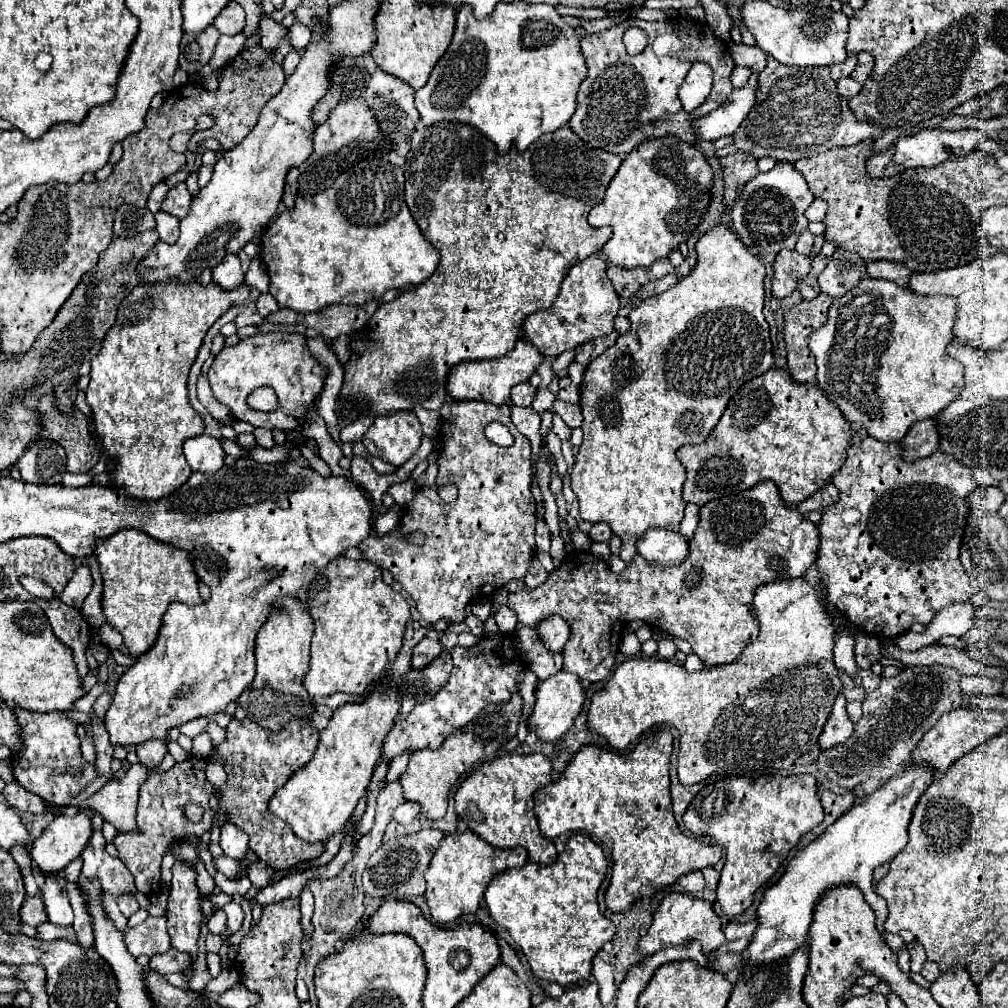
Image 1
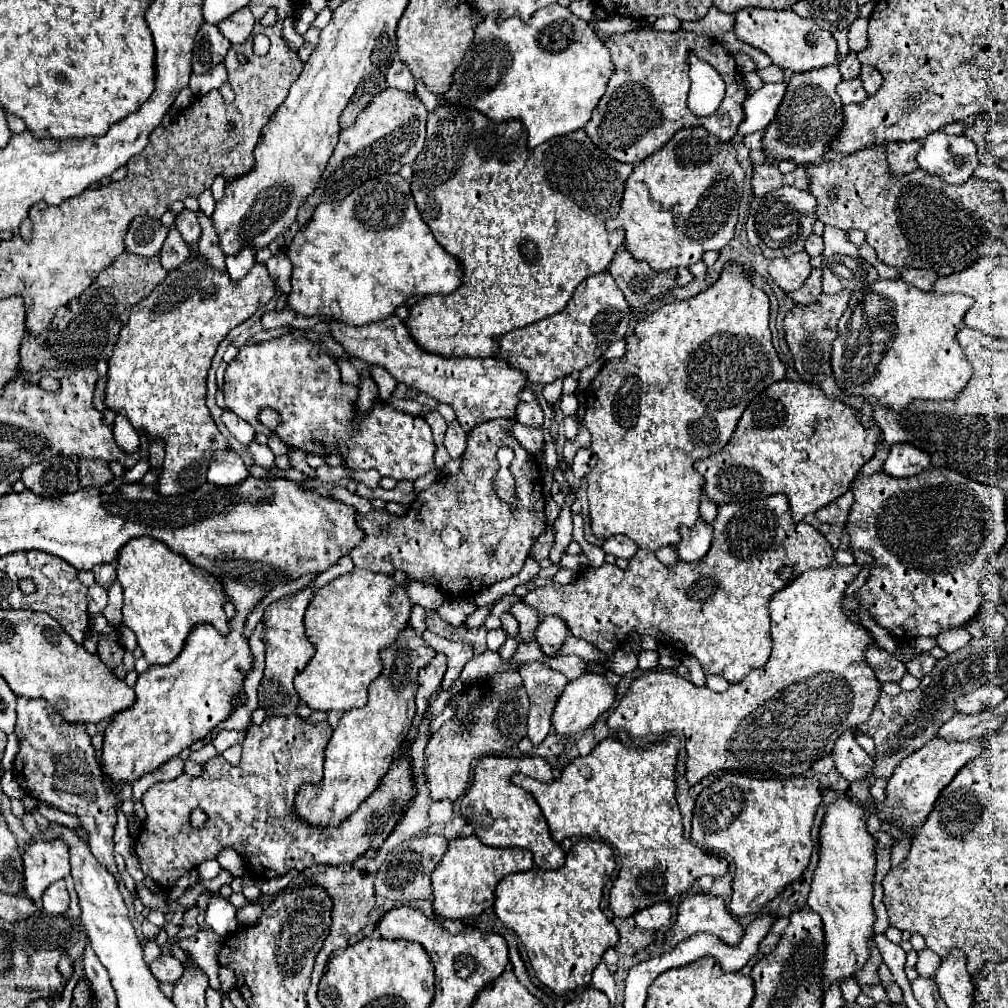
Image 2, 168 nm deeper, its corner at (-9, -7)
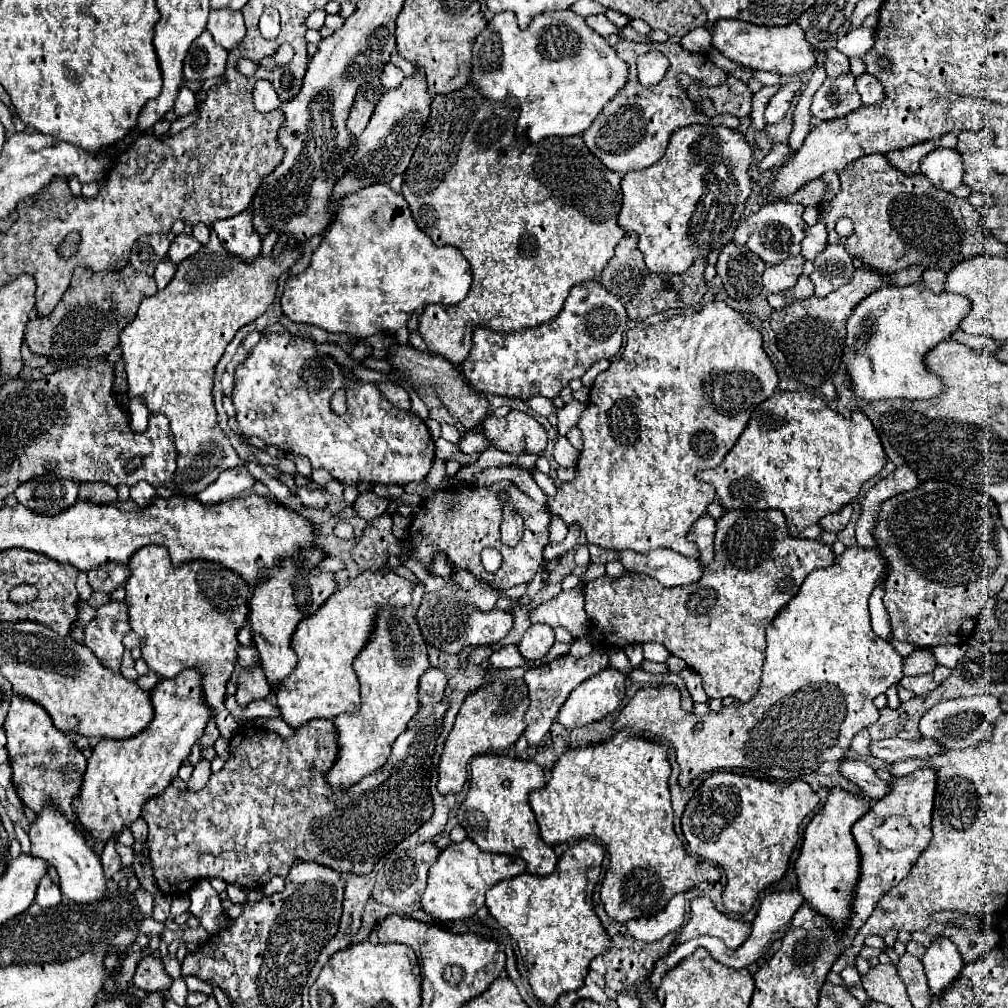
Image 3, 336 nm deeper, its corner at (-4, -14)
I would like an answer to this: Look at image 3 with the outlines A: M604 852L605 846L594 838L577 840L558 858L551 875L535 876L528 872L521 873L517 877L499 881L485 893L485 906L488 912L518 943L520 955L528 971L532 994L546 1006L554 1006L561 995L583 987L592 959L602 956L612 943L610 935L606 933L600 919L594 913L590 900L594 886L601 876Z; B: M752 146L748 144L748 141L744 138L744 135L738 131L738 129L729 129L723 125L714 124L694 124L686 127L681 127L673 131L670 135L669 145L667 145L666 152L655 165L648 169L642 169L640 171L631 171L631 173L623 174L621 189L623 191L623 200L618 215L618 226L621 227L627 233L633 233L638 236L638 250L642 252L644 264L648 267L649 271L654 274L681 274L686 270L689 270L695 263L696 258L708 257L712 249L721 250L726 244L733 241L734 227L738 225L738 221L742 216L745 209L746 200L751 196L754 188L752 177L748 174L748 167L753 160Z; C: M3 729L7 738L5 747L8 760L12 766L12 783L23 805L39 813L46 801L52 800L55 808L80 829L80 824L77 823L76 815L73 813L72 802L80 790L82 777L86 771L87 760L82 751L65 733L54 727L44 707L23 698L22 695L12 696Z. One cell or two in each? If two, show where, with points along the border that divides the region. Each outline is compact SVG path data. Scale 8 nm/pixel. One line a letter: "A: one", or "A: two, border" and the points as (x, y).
A: one
B: one
C: one

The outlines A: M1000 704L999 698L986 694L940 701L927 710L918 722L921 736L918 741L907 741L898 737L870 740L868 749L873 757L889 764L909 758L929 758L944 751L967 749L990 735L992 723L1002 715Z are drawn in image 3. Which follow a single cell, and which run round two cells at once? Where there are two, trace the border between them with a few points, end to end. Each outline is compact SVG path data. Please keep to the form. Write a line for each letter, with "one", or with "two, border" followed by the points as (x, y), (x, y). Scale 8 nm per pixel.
A: two, border (921, 738), (933, 738), (945, 750)

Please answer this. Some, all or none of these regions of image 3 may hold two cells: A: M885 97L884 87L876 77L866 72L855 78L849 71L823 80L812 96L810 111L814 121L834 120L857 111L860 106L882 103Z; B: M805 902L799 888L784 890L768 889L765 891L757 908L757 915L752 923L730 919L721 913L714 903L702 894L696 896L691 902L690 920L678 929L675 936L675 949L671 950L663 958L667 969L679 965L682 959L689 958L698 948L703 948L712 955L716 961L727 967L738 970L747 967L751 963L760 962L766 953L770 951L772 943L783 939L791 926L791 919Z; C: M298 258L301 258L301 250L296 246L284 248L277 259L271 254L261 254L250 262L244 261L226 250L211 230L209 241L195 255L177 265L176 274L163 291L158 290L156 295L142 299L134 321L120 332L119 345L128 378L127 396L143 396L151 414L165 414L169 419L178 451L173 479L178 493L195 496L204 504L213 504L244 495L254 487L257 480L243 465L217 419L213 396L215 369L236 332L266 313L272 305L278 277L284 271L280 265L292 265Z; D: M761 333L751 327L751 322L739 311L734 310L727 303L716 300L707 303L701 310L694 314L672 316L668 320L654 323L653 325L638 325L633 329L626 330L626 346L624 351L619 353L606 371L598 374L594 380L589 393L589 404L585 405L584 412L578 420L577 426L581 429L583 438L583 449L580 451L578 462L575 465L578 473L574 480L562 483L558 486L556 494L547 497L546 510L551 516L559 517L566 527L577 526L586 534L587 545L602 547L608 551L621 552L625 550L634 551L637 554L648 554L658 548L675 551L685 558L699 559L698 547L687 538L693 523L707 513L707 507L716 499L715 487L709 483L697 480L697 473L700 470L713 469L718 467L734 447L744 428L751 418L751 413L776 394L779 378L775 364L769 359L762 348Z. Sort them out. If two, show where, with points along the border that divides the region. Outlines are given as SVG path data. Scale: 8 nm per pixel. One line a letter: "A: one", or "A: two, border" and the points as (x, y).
A: two, border (855, 78), (855, 89), (863, 105)
B: two, border (751, 923), (749, 934), (735, 949), (711, 935), (696, 936), (676, 945)
C: two, border (241, 464), (224, 470), (194, 495)
D: one

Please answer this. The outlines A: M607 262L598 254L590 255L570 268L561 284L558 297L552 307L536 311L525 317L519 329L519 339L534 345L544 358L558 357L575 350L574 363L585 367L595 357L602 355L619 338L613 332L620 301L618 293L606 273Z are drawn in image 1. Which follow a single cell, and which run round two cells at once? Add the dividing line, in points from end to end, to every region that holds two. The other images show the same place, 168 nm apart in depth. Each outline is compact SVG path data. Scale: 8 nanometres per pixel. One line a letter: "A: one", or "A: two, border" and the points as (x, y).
A: two, border (613, 332), (593, 338), (575, 350)

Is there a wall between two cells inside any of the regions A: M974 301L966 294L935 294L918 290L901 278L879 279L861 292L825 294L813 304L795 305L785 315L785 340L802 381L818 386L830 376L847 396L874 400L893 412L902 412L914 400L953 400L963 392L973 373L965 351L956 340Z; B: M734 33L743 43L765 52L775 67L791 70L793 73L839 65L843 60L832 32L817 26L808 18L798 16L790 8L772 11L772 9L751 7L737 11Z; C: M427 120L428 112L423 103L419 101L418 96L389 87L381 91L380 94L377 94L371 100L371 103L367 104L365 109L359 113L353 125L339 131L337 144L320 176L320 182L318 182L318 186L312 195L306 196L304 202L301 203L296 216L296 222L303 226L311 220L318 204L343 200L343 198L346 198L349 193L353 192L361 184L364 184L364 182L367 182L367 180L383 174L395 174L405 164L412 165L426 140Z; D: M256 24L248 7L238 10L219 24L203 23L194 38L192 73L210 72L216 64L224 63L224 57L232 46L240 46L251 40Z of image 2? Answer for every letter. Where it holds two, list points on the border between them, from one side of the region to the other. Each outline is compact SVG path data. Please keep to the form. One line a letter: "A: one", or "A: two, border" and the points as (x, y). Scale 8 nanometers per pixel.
A: two, border (852, 293), (838, 318), (835, 338), (830, 344), (829, 362), (832, 375)
B: one
C: one
D: two, border (215, 25), (223, 35), (233, 45)

